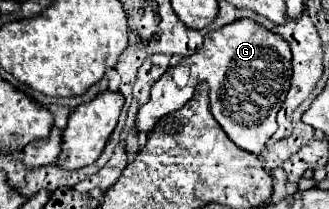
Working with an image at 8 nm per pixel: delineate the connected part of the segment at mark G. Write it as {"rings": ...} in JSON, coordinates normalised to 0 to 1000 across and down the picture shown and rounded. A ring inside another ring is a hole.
{"rings":[[[763,86],[714,96],[666,144],[647,144],[623,163],[617,230],[568,278],[556,278],[538,316],[520,316],[483,392],[459,421],[459,478],[422,526],[416,545],[416,622],[422,632],[459,632],[471,584],[532,526],[544,526],[593,440],[593,402],[623,383],[635,402],[635,478],[641,478],[641,545],[672,593],[684,641],[702,660],[708,689],[720,689],[733,718],[751,718],[763,737],[793,737],[805,708],[805,679],[830,651],[842,622],[836,555],[848,517],[860,507],[860,478],[872,459],[878,383],[884,383],[884,239],[878,211],[860,191],[860,172],[787,124]]]}

